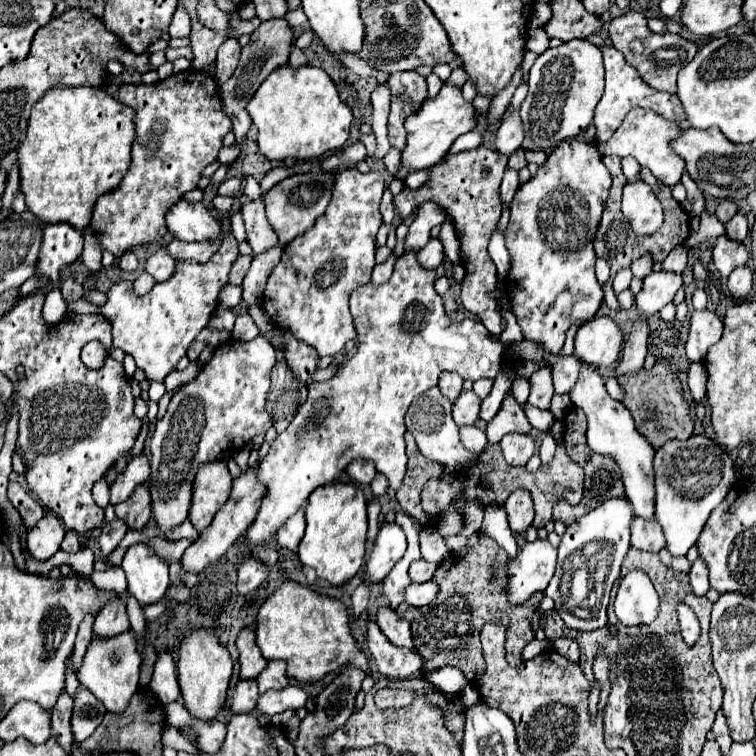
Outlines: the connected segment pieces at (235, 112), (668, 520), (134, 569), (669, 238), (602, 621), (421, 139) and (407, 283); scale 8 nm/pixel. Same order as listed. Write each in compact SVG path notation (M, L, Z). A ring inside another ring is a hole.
M285 19L261 21L261 25L251 33L251 43L243 47L241 59L239 59L239 65L237 65L235 73L221 85L221 101L225 103L225 111L229 111L229 117L233 119L233 133L235 133L235 143L229 145L229 147L221 147L221 151L217 155L217 161L219 161L221 167L233 165L235 159L239 157L241 143L243 143L247 131L253 125L251 115L247 111L247 103L255 95L259 85L267 79L267 75L273 73L277 67L283 67L287 63L291 43L293 43L293 31L291 31L291 27L287 25Z
M691 435L685 441L667 441L657 449L655 469L655 519L667 539L667 551L673 557L685 555L697 541L709 513L725 499L737 481L733 459L709 437Z
M145 543L127 549L123 563L129 593L145 607L165 597L169 589L169 567Z
M609 155L609 157L603 157L603 163L605 163L605 165L609 167L609 171L613 173L613 185L611 185L611 193L609 193L609 199L607 199L607 203L605 203L605 211L603 211L599 229L597 229L597 233L595 233L593 245L595 245L597 257L607 259L607 263L611 265L611 279L603 285L603 293L605 293L605 303L607 303L607 307L613 309L613 311L617 311L617 309L619 309L619 303L617 303L617 297L615 297L613 287L611 287L615 273L621 271L621 269L625 269L625 267L631 267L631 263L633 263L635 259L643 257L643 255L651 255L651 259L653 259L655 263L661 263L661 261L665 259L665 255L667 255L673 247L683 245L683 243L687 241L687 237L689 237L689 233L691 233L691 227L689 227L691 219L689 219L689 215L683 211L683 207L671 197L671 189L669 189L667 185L663 185L659 179L655 179L649 171L641 169L641 173L639 173L641 181L645 181L647 185L653 187L653 193L657 195L657 199L661 201L661 205L663 205L663 209L665 209L665 223L663 223L661 229L655 231L653 235L635 235L635 231L631 229L629 221L623 217L623 213L621 213L621 203L619 203L619 199L617 199L617 165L615 165L615 163L617 163L617 155Z
M615 497L615 499L607 499L603 501L597 509L593 509L591 513L587 513L585 517L577 519L577 523L571 523L565 531L565 535L561 537L561 545L559 545L559 561L557 561L557 571L555 571L555 577L551 579L549 587L545 589L545 595L551 597L555 601L555 609L559 613L559 617L565 621L567 627L571 629L579 629L579 631L593 631L593 629L599 629L603 625L607 625L607 607L610 601L611 587L615 583L615 579L619 577L619 571L621 571L621 563L631 547L631 521L633 521L633 507L631 507L631 501L627 497ZM597 541L606 541L613 545L613 563L611 563L611 571L607 575L604 584L604 593L601 600L600 609L595 615L595 619L589 619L589 623L585 623L585 619L577 619L575 615L571 613L565 613L565 609L561 609L561 597L559 597L559 579L561 579L561 567L563 567L563 561L565 561L565 555L583 554L585 557L589 557L593 554L593 546L597 546Z
M443 85L435 99L425 99L421 103L421 107L405 119L407 145L401 151L401 165L395 173L395 177L403 181L405 175L409 175L411 171L429 169L429 167L437 165L443 159L443 155L447 153L447 149L451 147L451 143L459 135L471 131L477 125L475 119L477 119L477 113L475 113L471 103L465 103L461 89L453 87L453 85Z
M417 251L403 253L393 269L393 275L383 285L361 285L349 297L351 315L357 327L359 349L353 357L349 357L343 365L337 367L335 375L327 381L317 381L309 385L309 397L299 407L297 417L289 423L289 427L277 433L271 443L269 453L257 467L257 479L265 485L267 493L261 499L261 509L247 529L243 537L245 549L253 551L259 545L265 545L271 535L289 519L295 511L299 511L309 493L321 485L333 483L339 473L355 459L369 459L375 463L377 471L389 479L391 487L401 487L407 473L407 455L405 455L405 413L415 397L425 393L427 389L437 385L437 379L445 371L457 371L463 379L477 381L481 377L493 379L501 369L503 343L499 337L493 337L485 331L483 323L477 319L461 321L459 325L451 323L445 315L443 299L435 291L435 269L425 269L417 261Z

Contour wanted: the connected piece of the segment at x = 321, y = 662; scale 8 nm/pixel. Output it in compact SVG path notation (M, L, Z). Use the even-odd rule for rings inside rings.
M285 581L261 607L257 615L257 645L265 659L285 659L287 675L313 683L323 679L335 667L357 665L369 673L367 657L357 649L357 639L351 633L347 607L339 599L315 593L295 581Z

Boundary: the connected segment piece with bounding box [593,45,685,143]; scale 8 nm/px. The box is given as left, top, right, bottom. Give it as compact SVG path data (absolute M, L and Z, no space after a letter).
M611 45L603 47L603 61L605 61L605 93L603 93L601 101L597 103L595 117L593 117L593 123L597 127L597 141L601 141L601 143L609 141L613 137L613 133L617 131L617 127L621 125L623 117L635 107L645 107L645 109L657 111L659 115L663 115L669 121L685 119L679 97L673 93L665 93L665 91L657 91L657 89L649 87L615 47L611 47Z

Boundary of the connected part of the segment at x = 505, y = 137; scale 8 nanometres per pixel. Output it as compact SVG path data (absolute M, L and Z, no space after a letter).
M521 83L503 115L503 123L497 129L497 141L495 141L495 149L503 155L511 155L513 151L517 151L525 139L525 129L523 129L523 121L519 117L519 109L521 103L527 97L527 83Z

